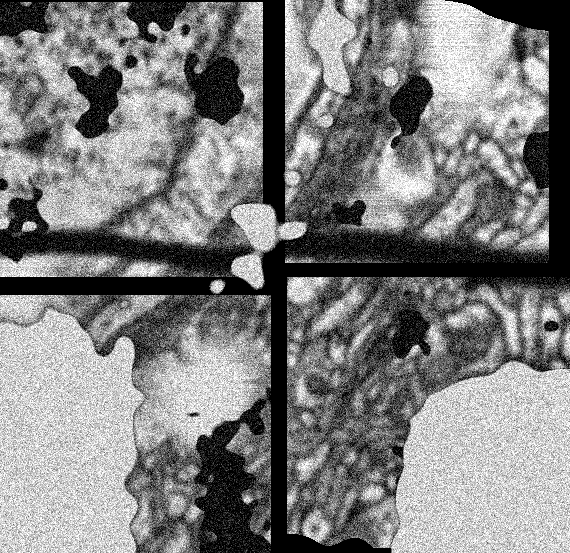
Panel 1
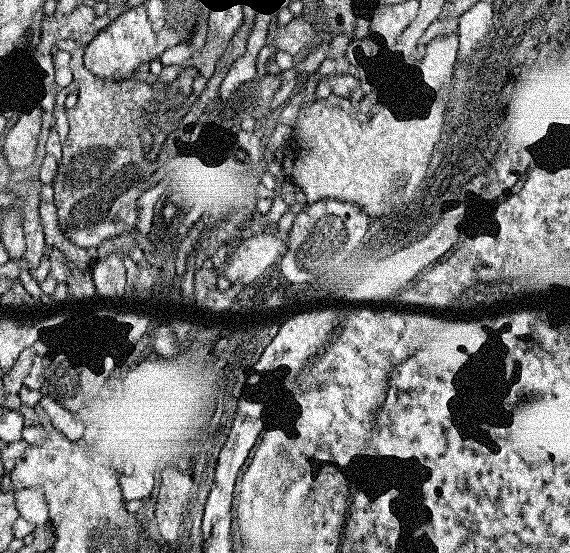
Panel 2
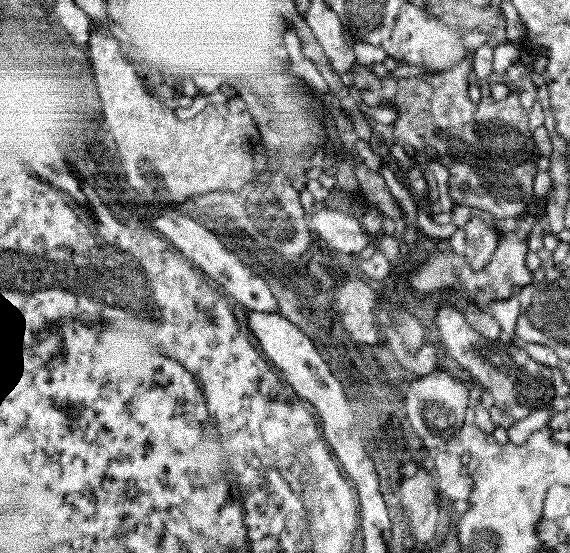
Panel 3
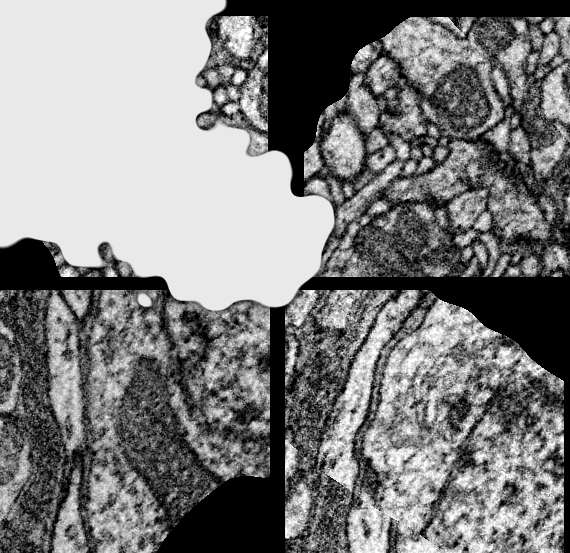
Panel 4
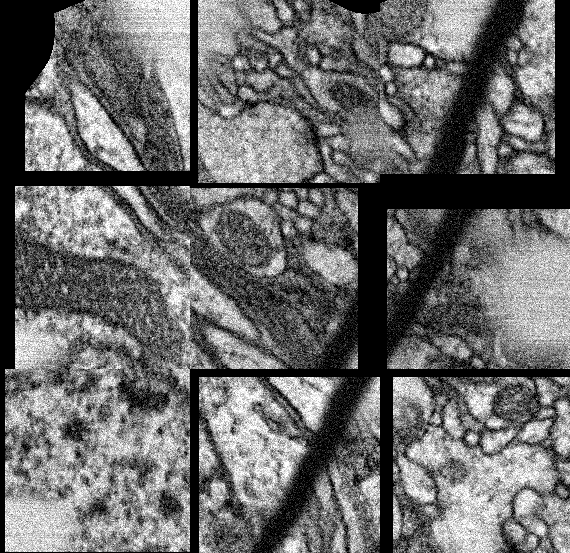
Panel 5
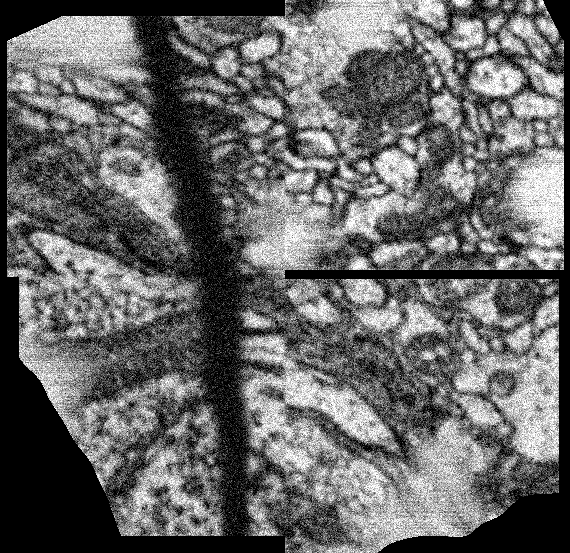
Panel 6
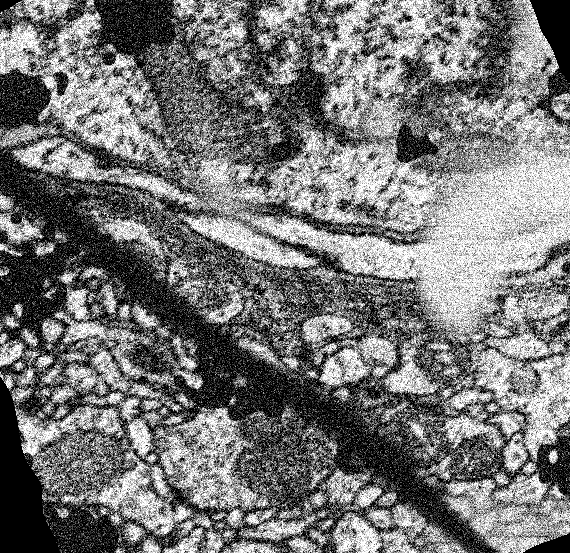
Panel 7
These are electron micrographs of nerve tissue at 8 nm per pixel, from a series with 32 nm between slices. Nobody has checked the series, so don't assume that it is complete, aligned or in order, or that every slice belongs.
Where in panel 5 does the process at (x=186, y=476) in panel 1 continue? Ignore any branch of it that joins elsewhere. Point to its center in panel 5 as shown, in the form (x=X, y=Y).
(x=261, y=81)

